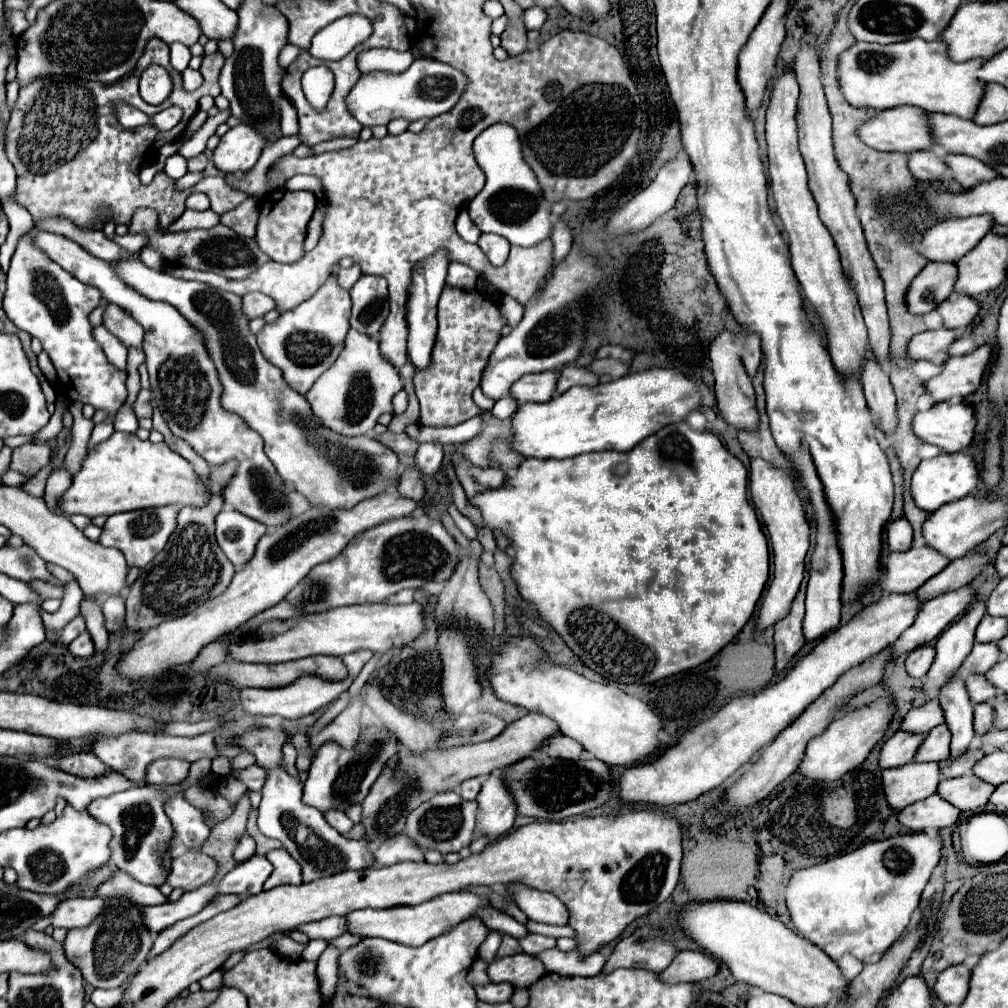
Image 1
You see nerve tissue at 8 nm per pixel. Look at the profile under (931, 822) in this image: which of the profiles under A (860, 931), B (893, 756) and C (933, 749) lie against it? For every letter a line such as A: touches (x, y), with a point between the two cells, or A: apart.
A: touches (924, 830)
B: apart
C: apart

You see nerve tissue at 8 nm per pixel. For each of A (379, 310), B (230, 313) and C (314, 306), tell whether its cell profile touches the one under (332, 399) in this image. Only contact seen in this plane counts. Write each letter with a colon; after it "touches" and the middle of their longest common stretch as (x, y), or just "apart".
A: touches (363, 332)
B: touches (327, 427)
C: touches (332, 364)

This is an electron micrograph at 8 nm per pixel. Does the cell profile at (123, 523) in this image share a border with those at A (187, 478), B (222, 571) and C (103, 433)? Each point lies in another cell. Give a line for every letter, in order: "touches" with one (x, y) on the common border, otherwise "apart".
A: touches (144, 508)
B: touches (165, 543)
C: apart

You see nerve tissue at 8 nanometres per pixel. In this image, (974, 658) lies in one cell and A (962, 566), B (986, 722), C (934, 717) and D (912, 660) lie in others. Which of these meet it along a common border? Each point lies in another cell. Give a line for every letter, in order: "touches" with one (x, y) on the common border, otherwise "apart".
A: apart
B: apart
C: apart
D: apart

